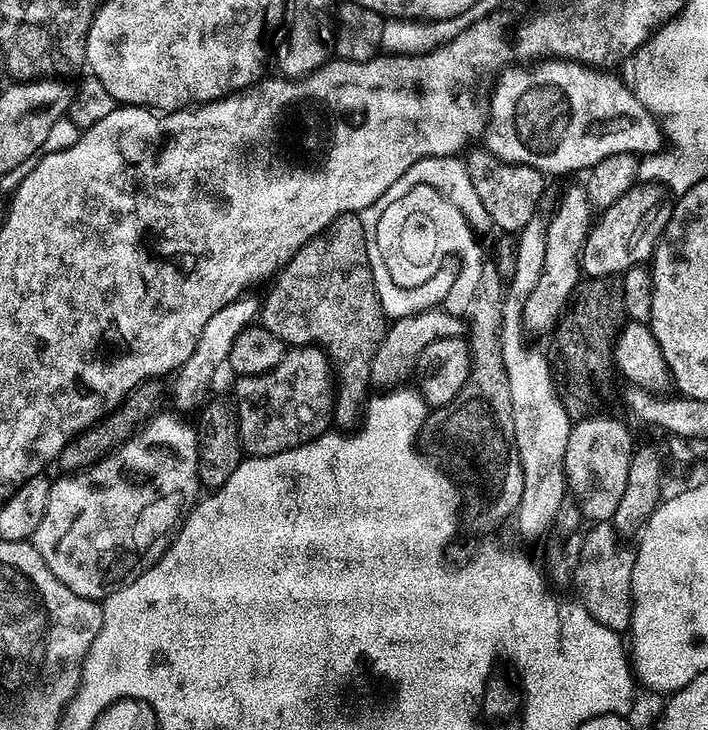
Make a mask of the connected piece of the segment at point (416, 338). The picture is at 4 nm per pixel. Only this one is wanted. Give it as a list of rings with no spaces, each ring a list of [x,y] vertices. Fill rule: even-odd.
[[[444,306],[427,308],[409,316],[397,316],[391,321],[382,338],[382,346],[378,346],[378,354],[374,354],[372,367],[373,385],[394,386],[404,382],[412,371],[417,371],[418,365],[423,361],[424,352],[430,342],[438,342],[442,338],[463,337],[466,332],[466,321],[462,316],[454,315]]]

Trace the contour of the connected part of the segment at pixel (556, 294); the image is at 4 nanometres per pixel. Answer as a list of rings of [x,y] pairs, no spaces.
[[[587,187],[568,188],[556,204],[556,213],[546,220],[546,262],[542,262],[542,274],[538,286],[530,294],[524,307],[524,323],[529,329],[555,329],[560,316],[567,308],[569,299],[582,279],[580,255],[594,223],[594,209],[588,199]]]

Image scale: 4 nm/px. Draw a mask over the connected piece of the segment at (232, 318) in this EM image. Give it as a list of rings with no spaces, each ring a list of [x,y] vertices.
[[[245,294],[234,298],[234,302],[222,306],[222,310],[218,310],[218,314],[214,314],[210,317],[210,322],[206,322],[206,327],[202,329],[202,338],[198,338],[198,346],[194,346],[194,354],[190,354],[184,365],[176,369],[174,373],[176,381],[173,382],[172,388],[170,384],[170,396],[171,399],[172,396],[176,399],[177,409],[196,407],[199,409],[205,403],[204,395],[207,394],[208,387],[216,376],[216,368],[223,369],[228,363],[230,346],[234,346],[234,338],[238,338],[238,334],[242,334],[242,330],[246,330],[255,321],[252,320],[255,316],[257,319],[261,315],[261,297],[259,300],[252,295]]]

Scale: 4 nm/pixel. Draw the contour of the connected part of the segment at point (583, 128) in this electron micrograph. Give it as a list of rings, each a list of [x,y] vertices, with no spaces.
[[[567,60],[565,64],[548,64],[540,72],[544,80],[552,80],[564,88],[572,101],[572,128],[569,129],[565,141],[560,145],[560,153],[556,156],[532,156],[526,148],[516,140],[514,130],[510,126],[508,116],[504,120],[496,120],[496,130],[488,136],[488,145],[485,149],[496,157],[519,164],[520,160],[530,160],[530,166],[538,171],[560,176],[563,172],[580,172],[590,170],[602,158],[610,158],[610,154],[656,154],[666,141],[666,133],[659,120],[653,116],[646,106],[636,97],[627,83],[624,84],[608,70],[597,70],[583,64],[575,64]]]

